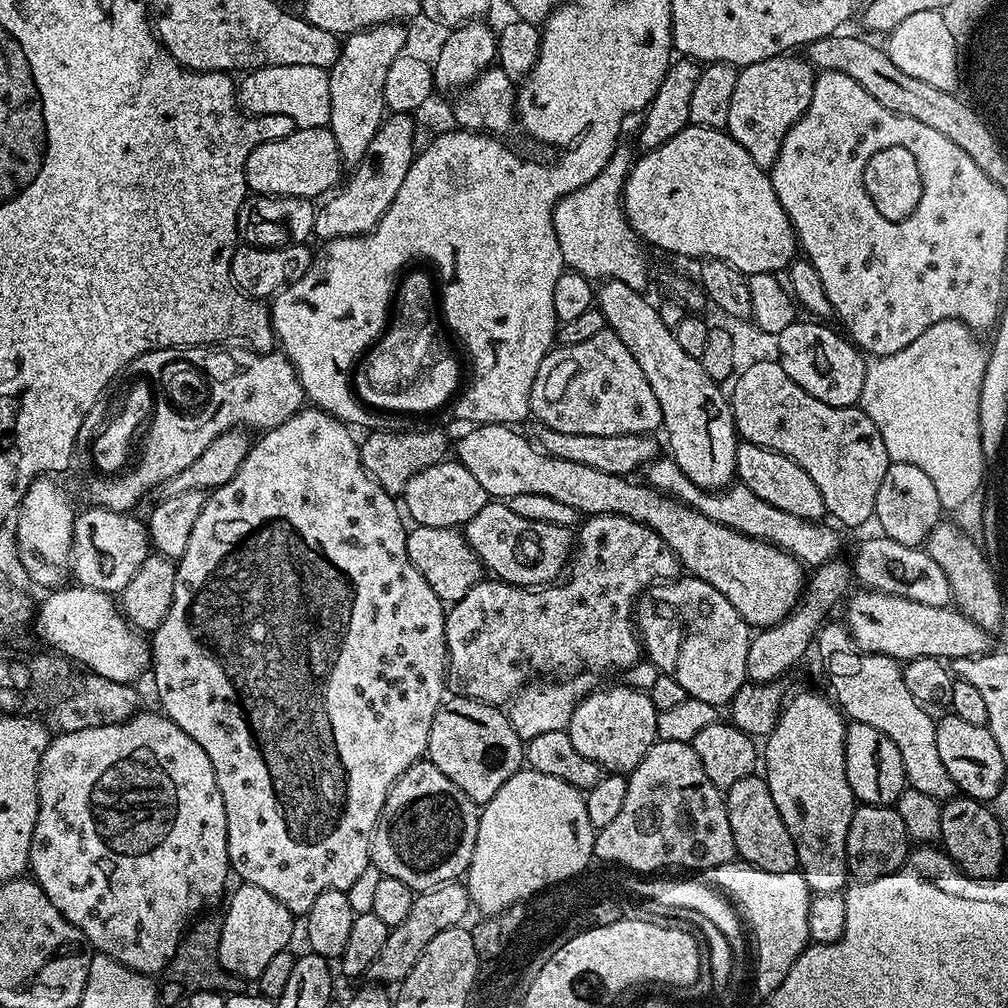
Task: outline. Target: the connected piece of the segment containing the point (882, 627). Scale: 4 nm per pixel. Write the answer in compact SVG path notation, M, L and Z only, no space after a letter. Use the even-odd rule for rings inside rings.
M860 590L853 600L852 598L853 596L847 601L849 604L846 627L856 647L865 652L877 652L901 662L917 660L920 656L951 662L962 658L982 656L993 647L992 636L955 606L928 606L923 605L922 602L912 601L908 597L891 596L889 593L871 590Z

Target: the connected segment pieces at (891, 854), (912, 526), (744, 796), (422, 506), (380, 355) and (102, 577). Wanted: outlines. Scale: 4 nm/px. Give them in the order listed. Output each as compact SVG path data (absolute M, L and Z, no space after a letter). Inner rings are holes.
M860 804L850 818L850 831L846 834L846 862L848 871L857 881L882 878L891 872L899 872L908 858L910 841L906 822L895 806L886 804Z
M906 462L889 463L886 478L882 478L882 486L878 486L878 502L876 503L875 523L880 523L879 531L904 546L919 548L927 545L928 536L942 522L942 509L938 502L930 478L918 466L910 466Z
M760 774L738 778L734 786L727 788L726 799L737 857L743 863L774 874L793 871L797 867L796 847L790 838L790 830L786 830L786 822L782 822L782 814L778 814L778 806L774 806L774 798L770 798L767 779Z
M445 458L440 463L424 468L414 474L402 493L402 508L413 525L438 526L439 528L460 528L468 524L482 506L490 502L489 494L482 490L474 474L466 470L455 459Z
M411 291L398 292L384 332L357 363L353 391L363 405L382 412L430 412L445 403L446 406L455 397L460 364L438 332L430 310L434 306L433 293L425 291L417 294L416 301L412 300Z
M91 506L80 512L72 527L73 579L81 587L102 590L111 596L119 595L134 578L138 568L150 555L151 540L147 525L136 520L131 513L120 513L109 508Z

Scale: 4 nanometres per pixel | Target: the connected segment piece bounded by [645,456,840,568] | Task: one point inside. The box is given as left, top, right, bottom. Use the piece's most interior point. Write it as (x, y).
(812, 543)

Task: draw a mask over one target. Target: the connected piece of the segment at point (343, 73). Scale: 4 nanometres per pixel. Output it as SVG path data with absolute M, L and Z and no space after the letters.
M400 22L379 24L351 33L343 41L338 58L328 72L330 118L327 127L334 134L334 142L338 142L340 158L345 165L359 164L366 154L366 146L370 146L370 138L378 134L380 123L384 121L386 70L390 70L390 62L394 62L394 58L403 53L405 33L405 25Z

